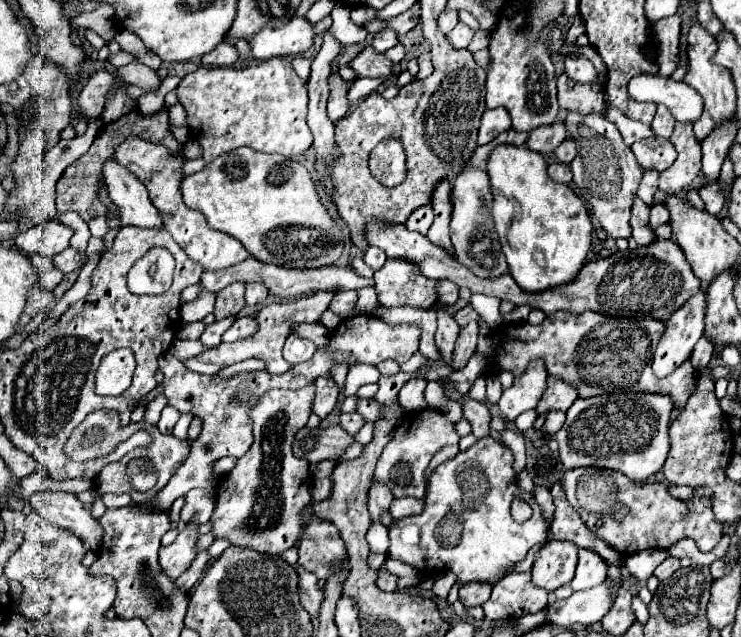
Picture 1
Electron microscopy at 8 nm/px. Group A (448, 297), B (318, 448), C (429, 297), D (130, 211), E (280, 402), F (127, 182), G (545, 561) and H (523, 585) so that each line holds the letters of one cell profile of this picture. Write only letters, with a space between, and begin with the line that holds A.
A
B
C
D F
E
G
H

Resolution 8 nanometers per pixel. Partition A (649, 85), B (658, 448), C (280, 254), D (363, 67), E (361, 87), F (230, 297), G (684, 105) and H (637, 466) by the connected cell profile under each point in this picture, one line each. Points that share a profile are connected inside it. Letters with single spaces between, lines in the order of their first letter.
A G
B H
C
D
E
F

